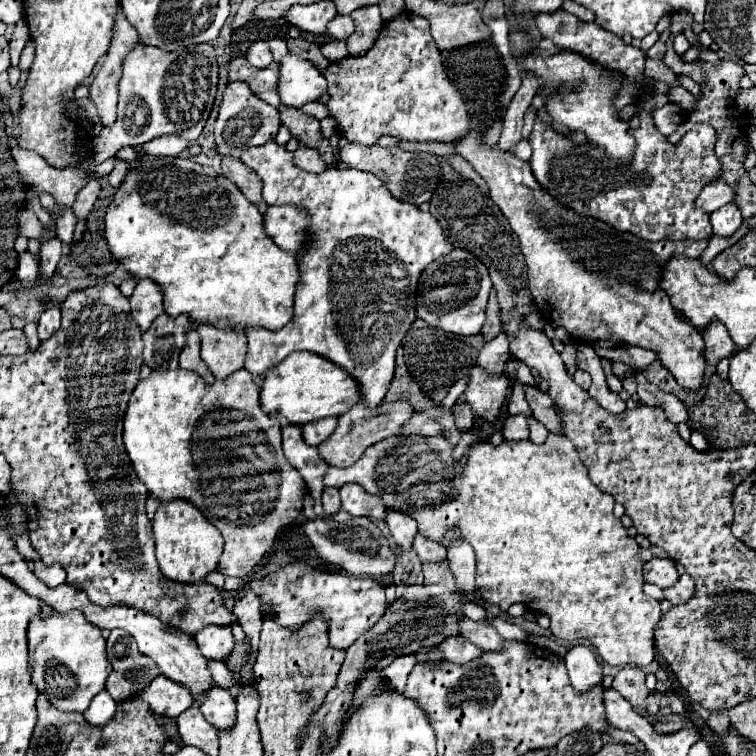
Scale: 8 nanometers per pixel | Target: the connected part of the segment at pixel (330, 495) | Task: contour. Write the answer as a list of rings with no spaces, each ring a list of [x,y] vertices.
[[[323,489],[323,509],[327,515],[333,515],[335,511],[341,509],[341,501],[339,501],[339,489]]]

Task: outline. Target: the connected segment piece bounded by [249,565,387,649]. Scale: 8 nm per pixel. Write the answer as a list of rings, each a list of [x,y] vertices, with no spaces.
[[[289,565],[263,579],[253,579],[251,589],[261,595],[263,611],[273,605],[279,625],[295,629],[309,621],[311,613],[323,613],[329,619],[329,645],[347,649],[363,631],[371,629],[387,609],[385,587],[371,577],[353,577],[341,573],[323,573],[313,567]]]

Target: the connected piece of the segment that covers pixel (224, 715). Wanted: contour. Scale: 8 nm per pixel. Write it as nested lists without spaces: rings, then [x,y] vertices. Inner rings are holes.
[[[211,683],[211,689],[199,695],[199,709],[205,719],[217,729],[231,727],[235,721],[235,699],[217,683]]]

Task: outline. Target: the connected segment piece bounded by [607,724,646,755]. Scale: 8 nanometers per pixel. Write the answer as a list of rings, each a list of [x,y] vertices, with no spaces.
[[[610,724],[607,726],[607,729],[607,734],[617,742],[633,745],[636,747],[637,752],[642,755],[645,753],[646,749],[644,745],[631,732],[615,728]]]

